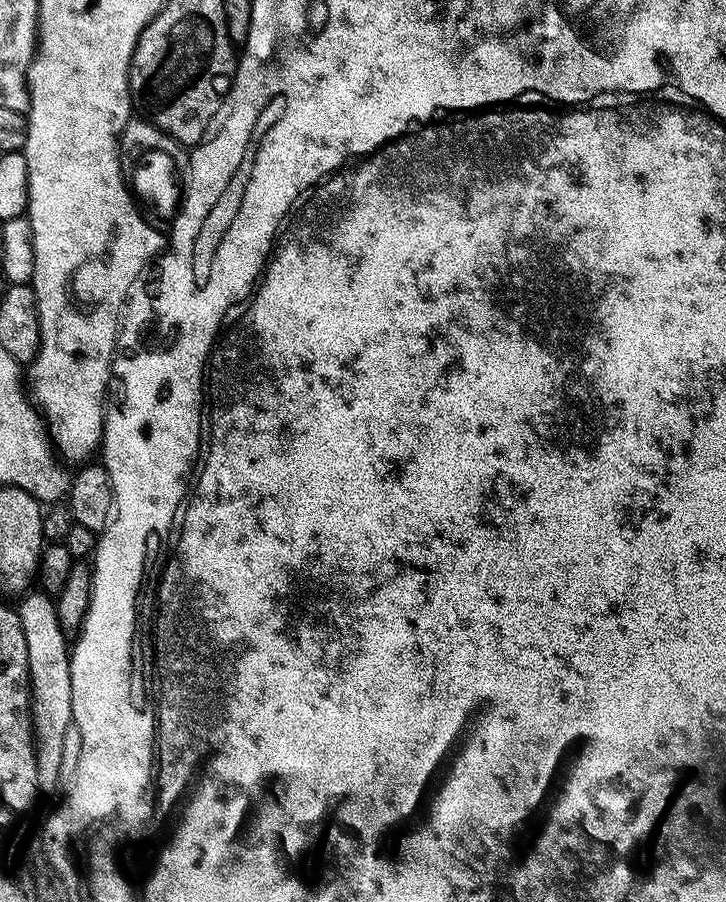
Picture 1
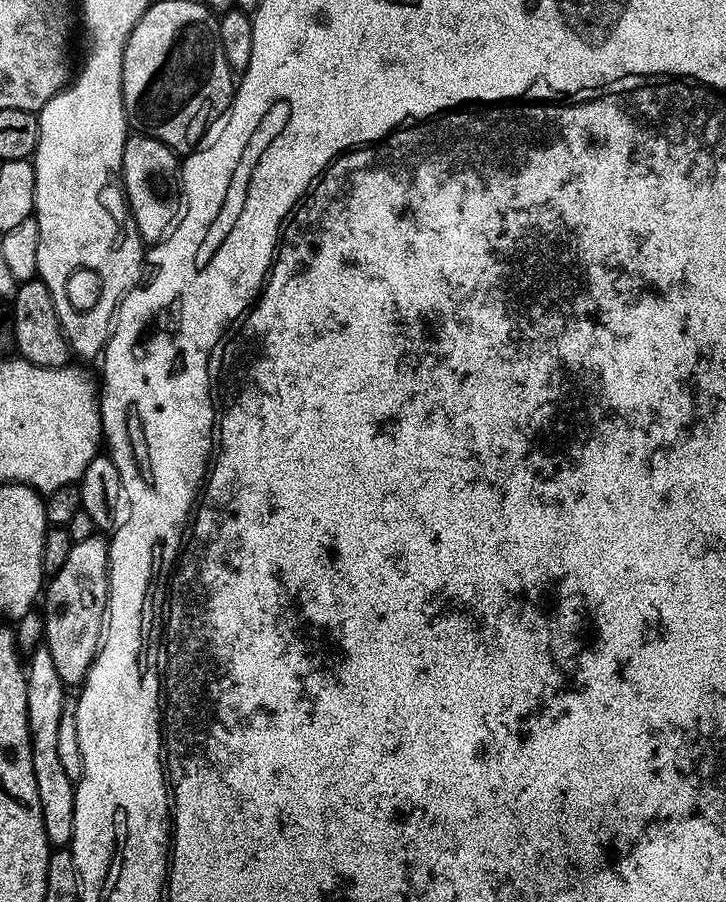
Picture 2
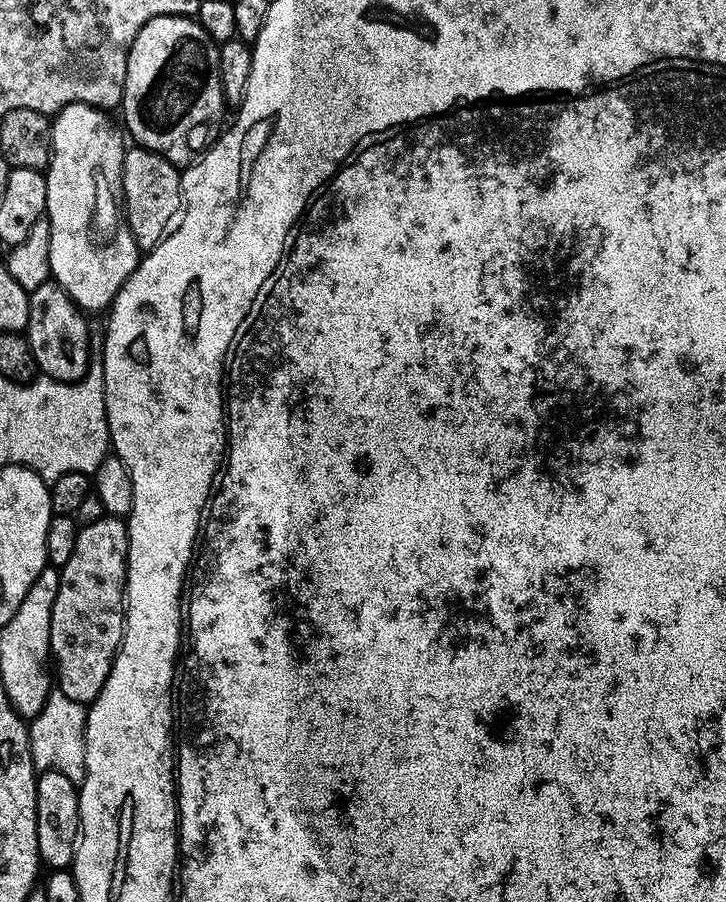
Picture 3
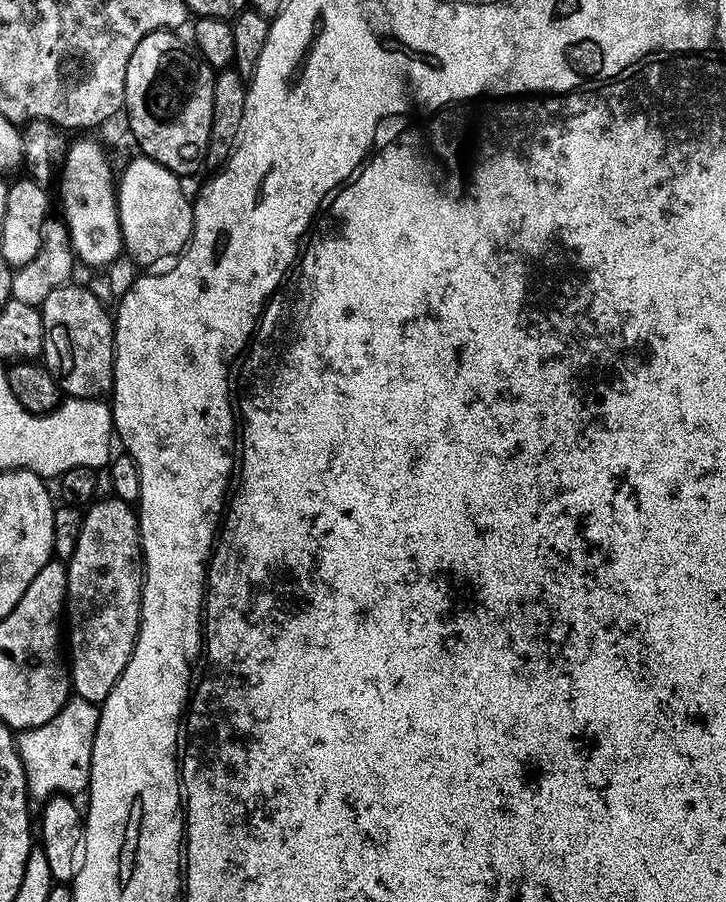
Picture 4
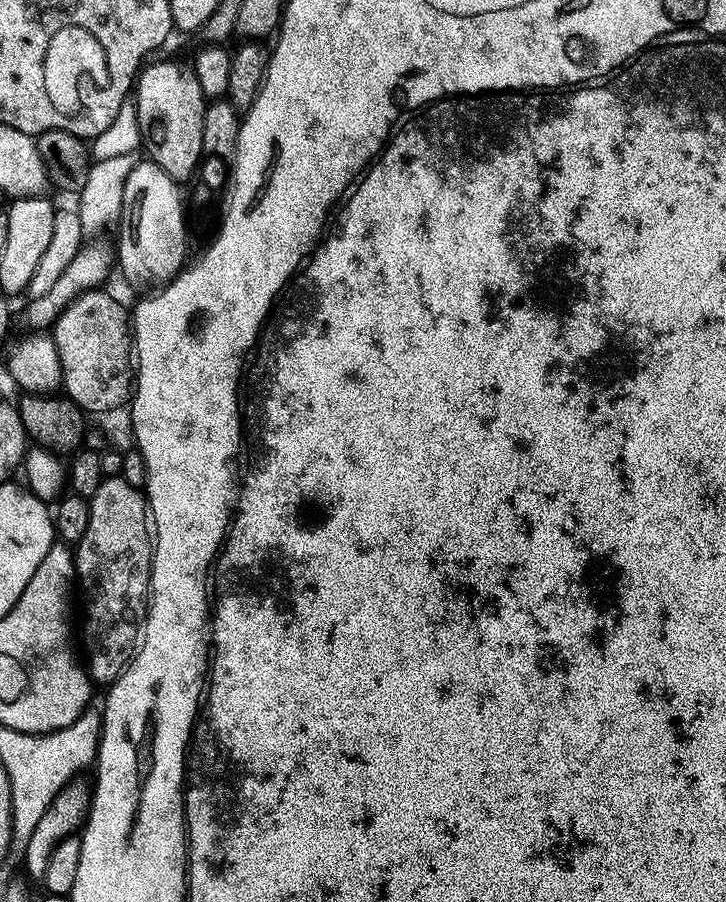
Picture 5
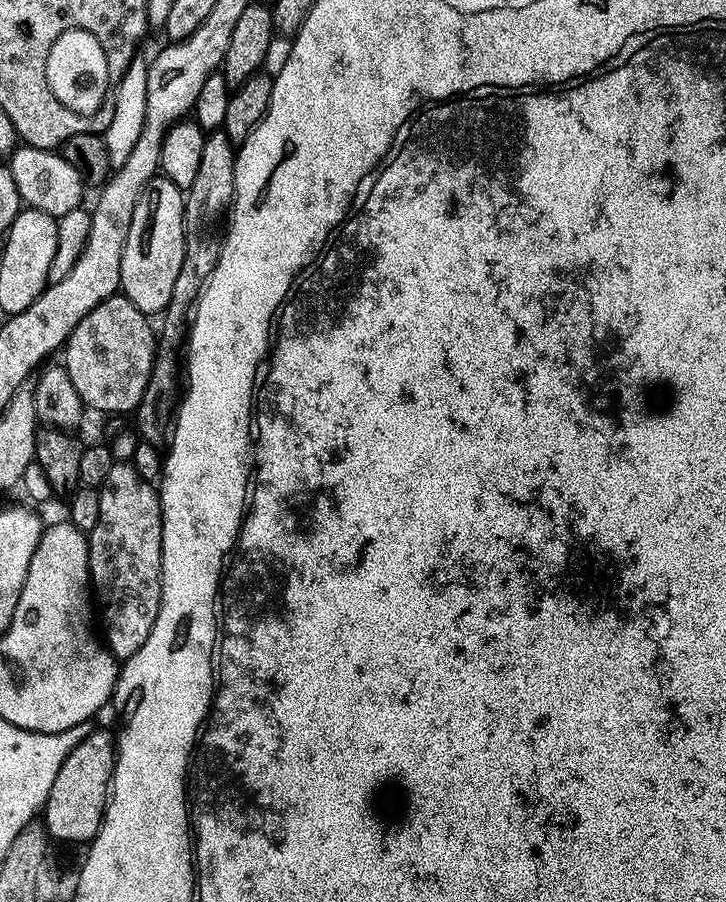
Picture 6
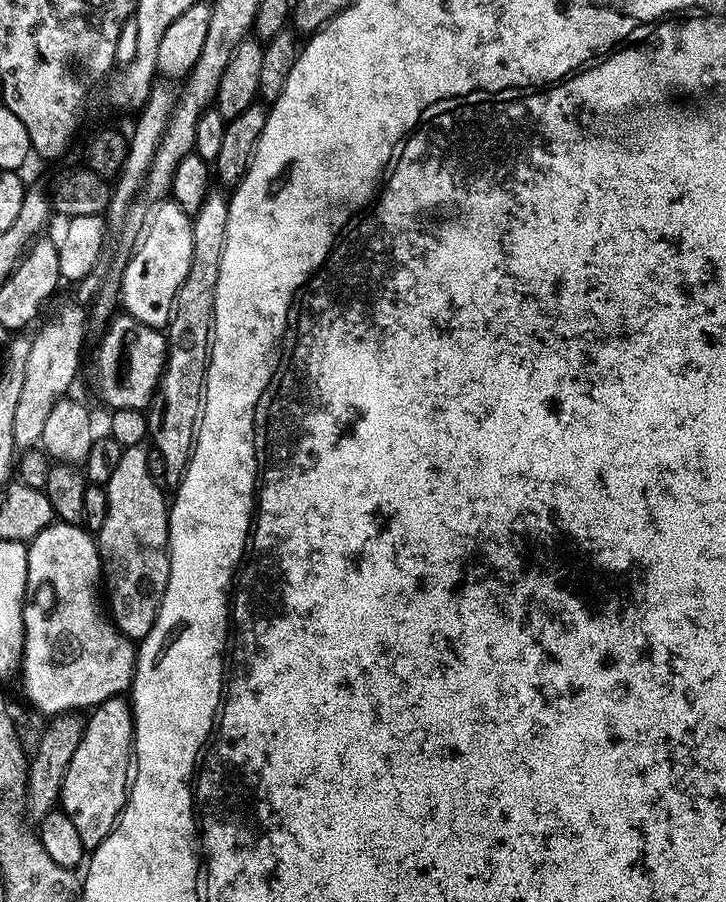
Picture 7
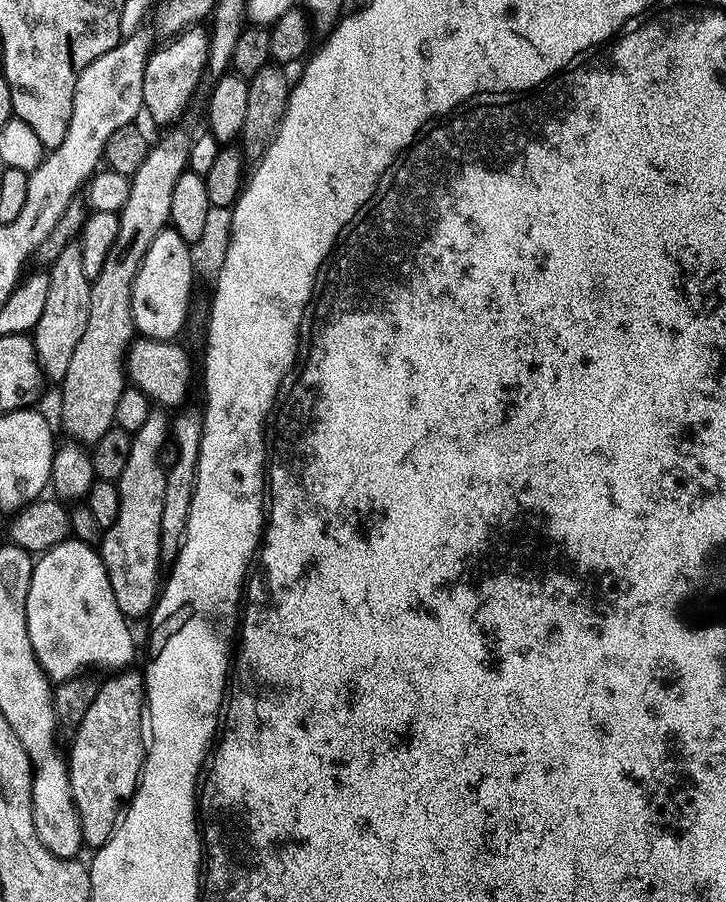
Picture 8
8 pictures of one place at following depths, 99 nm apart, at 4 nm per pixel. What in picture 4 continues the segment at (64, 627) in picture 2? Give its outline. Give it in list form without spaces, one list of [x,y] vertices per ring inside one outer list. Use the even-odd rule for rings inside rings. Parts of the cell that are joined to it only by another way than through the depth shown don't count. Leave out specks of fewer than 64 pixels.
[[[117,498],[89,503],[78,546],[74,546],[74,554],[66,562],[66,571],[67,677],[75,695],[100,706],[126,670],[140,629],[144,557],[137,509]]]

